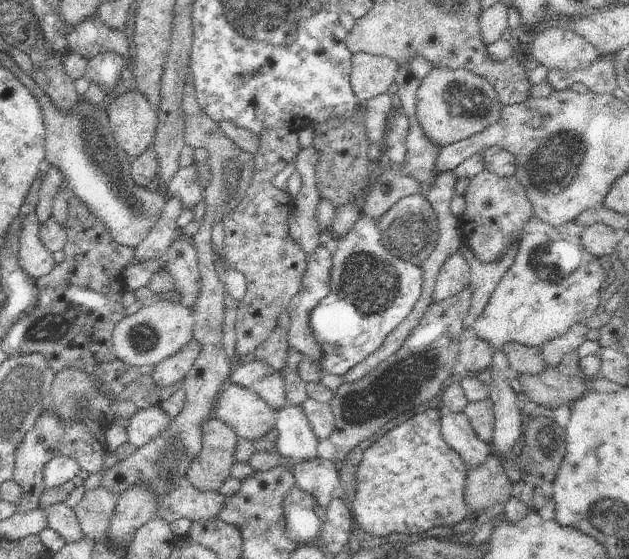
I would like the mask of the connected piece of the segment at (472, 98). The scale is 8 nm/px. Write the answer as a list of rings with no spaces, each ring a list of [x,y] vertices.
[[[436,67],[424,77],[418,88],[415,116],[426,137],[443,148],[494,125],[500,119],[503,107],[494,86],[485,77],[462,68]]]

